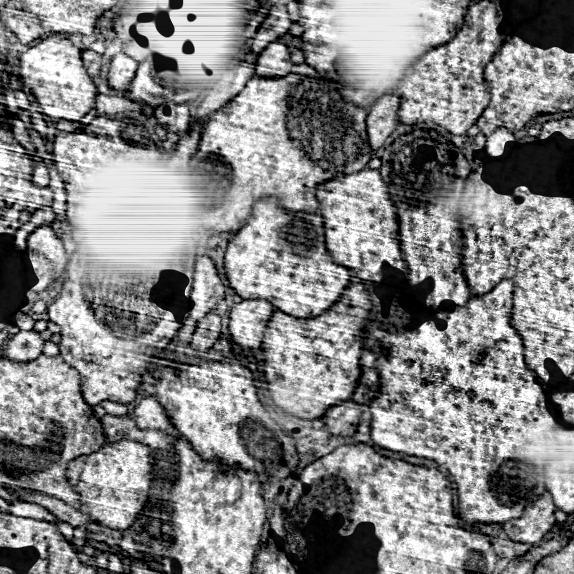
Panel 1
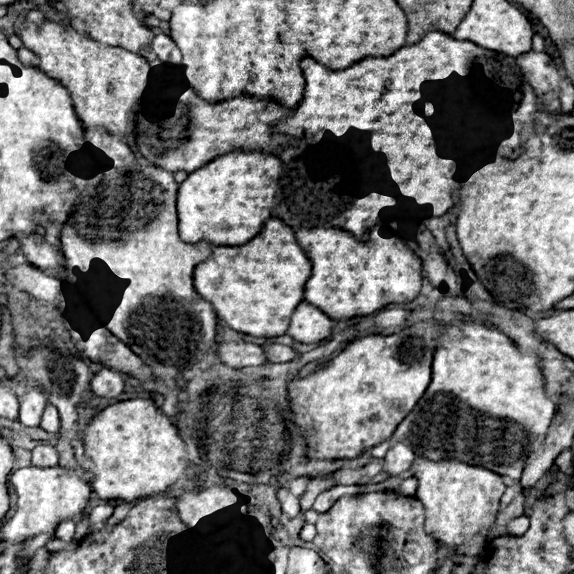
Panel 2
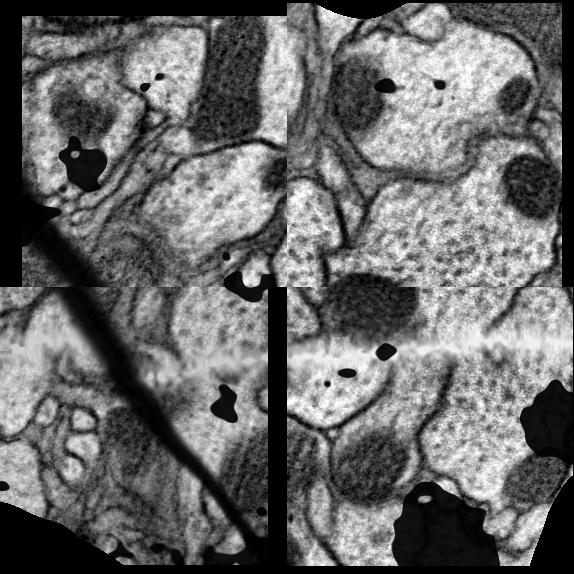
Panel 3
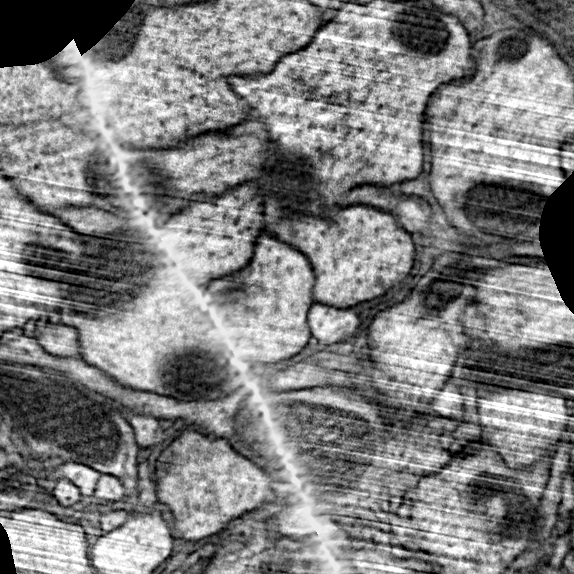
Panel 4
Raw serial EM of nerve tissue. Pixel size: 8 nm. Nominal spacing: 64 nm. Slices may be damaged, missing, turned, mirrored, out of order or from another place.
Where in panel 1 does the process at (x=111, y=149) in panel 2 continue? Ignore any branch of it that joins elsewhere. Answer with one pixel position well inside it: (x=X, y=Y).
(x=382, y=118)

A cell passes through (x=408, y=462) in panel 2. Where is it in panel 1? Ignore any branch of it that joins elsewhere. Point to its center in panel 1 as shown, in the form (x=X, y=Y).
(x=149, y=414)

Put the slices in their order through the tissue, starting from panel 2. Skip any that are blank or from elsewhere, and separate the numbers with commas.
2, 3, 4, 1

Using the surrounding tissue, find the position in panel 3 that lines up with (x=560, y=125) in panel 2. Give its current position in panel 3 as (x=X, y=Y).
(x=520, y=112)

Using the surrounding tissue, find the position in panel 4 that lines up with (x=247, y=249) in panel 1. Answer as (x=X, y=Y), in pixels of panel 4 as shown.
(x=261, y=344)

